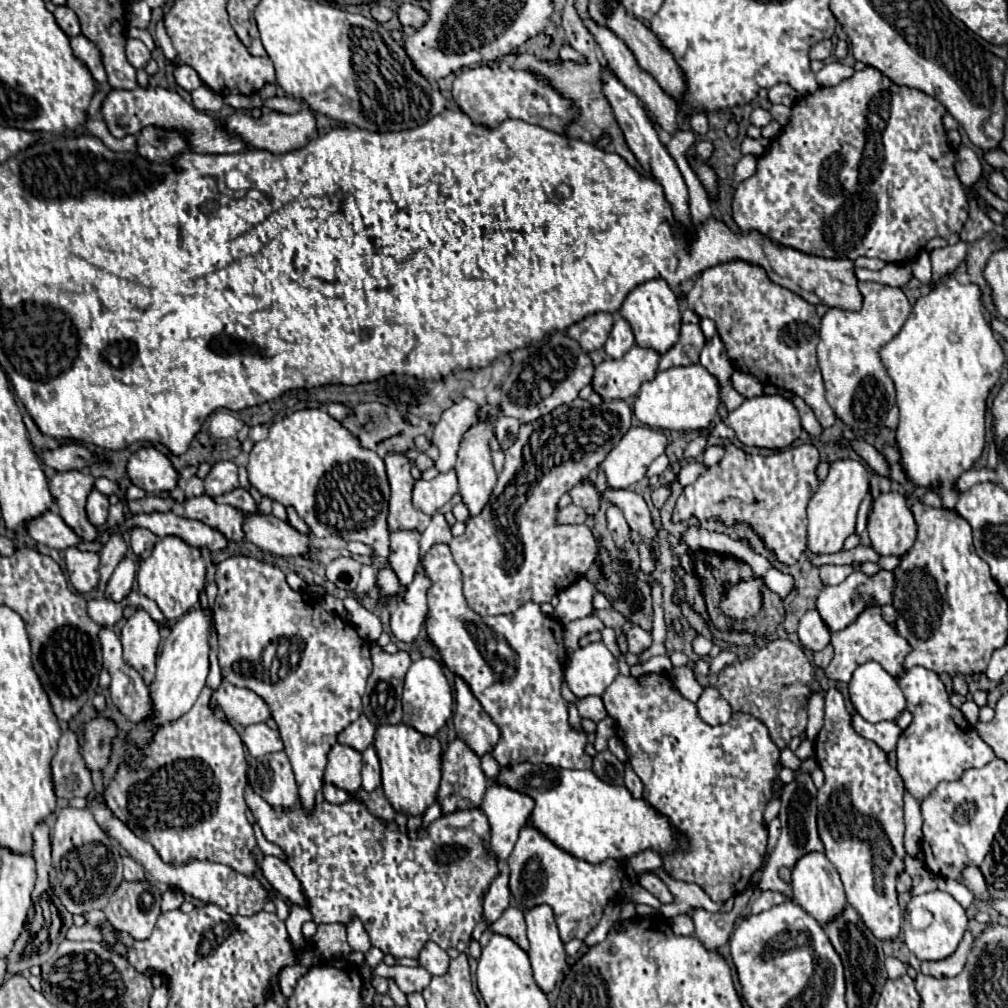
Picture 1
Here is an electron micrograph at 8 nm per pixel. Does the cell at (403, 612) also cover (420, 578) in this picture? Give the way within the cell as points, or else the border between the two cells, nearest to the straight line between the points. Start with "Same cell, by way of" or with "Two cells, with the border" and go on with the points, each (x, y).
Same cell, by way of (412, 612), (415, 597)

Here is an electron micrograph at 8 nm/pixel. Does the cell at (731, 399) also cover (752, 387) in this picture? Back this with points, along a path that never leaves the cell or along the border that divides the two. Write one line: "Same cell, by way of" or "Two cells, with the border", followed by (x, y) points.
Two cells, with the border (730, 385), (737, 392), (739, 392), (739, 394), (742, 394), (744, 399)

